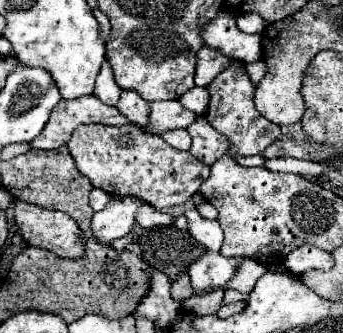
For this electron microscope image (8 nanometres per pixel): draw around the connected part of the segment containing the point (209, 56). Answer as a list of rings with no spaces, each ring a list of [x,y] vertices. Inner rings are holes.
[[[203,46],[197,54],[197,72],[195,72],[195,84],[197,86],[207,86],[227,64],[231,64],[233,58],[227,58],[213,48]]]

